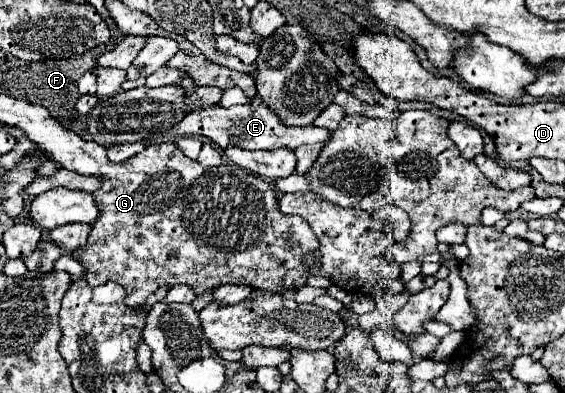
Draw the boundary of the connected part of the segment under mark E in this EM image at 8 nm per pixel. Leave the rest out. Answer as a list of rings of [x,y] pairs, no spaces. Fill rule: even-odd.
[[[244,104],[244,106],[212,106],[206,110],[194,110],[184,116],[174,128],[168,130],[170,136],[204,136],[210,138],[218,148],[224,146],[240,146],[244,150],[274,150],[274,148],[298,148],[300,144],[314,144],[314,142],[328,142],[330,132],[320,130],[316,126],[284,126],[280,118],[266,106],[266,104]]]

